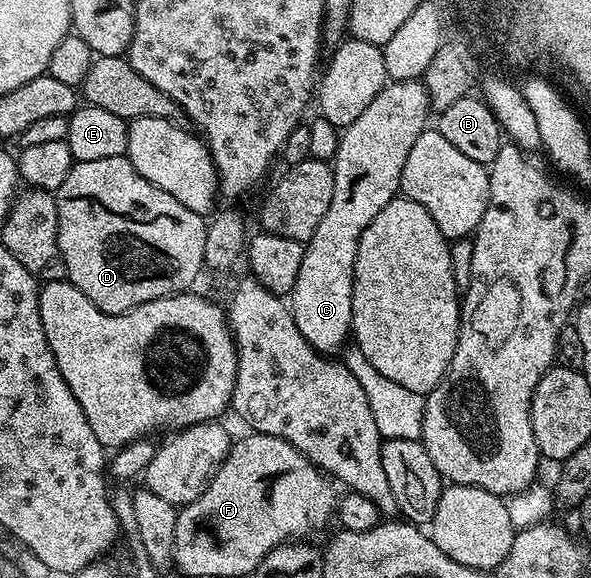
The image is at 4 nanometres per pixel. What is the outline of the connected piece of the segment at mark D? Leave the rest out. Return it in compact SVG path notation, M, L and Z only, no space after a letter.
M125 155L103 157L100 161L74 162L71 173L67 173L67 181L63 181L63 185L59 185L55 198L57 200L57 220L59 221L57 253L60 266L65 266L64 278L73 283L75 289L83 292L103 313L122 315L147 301L155 301L168 295L180 295L188 292L192 288L189 286L193 282L195 284L198 282L203 265L206 220L202 216L191 213L191 209L187 209L187 205L175 201L175 197L171 197L171 193L163 193L163 189L159 189L159 185L151 185L151 181L147 181L147 177L140 175L135 169L135 165L131 165L131 161Z

